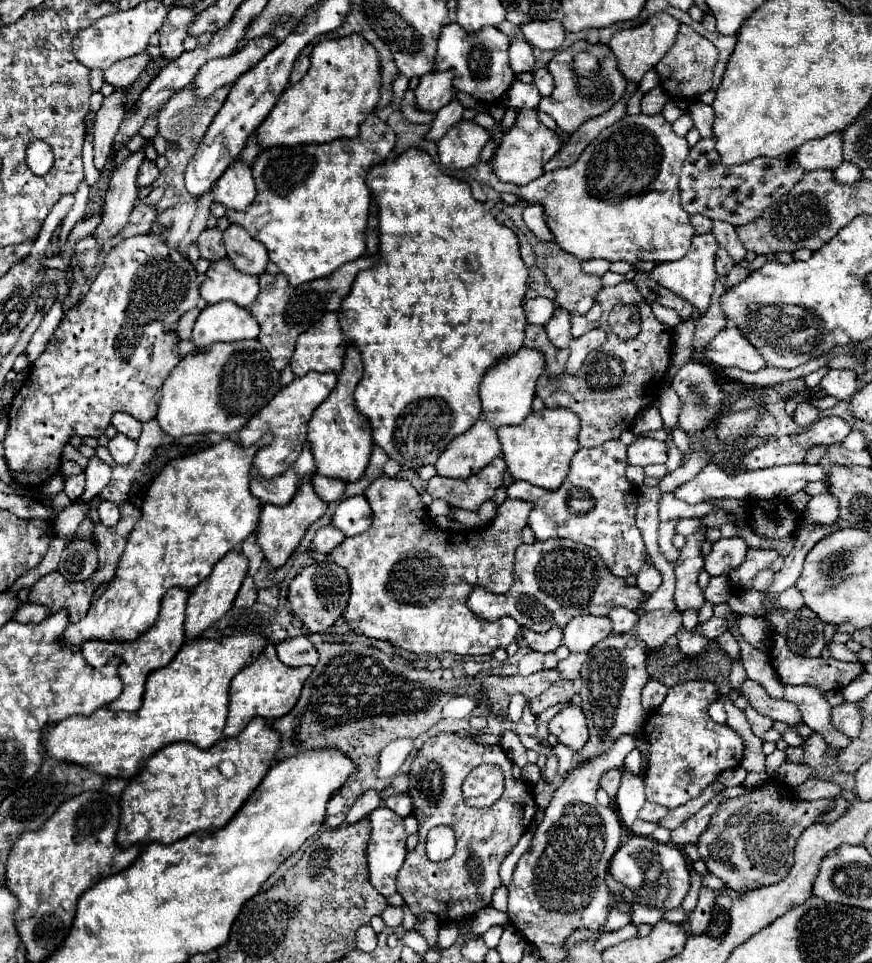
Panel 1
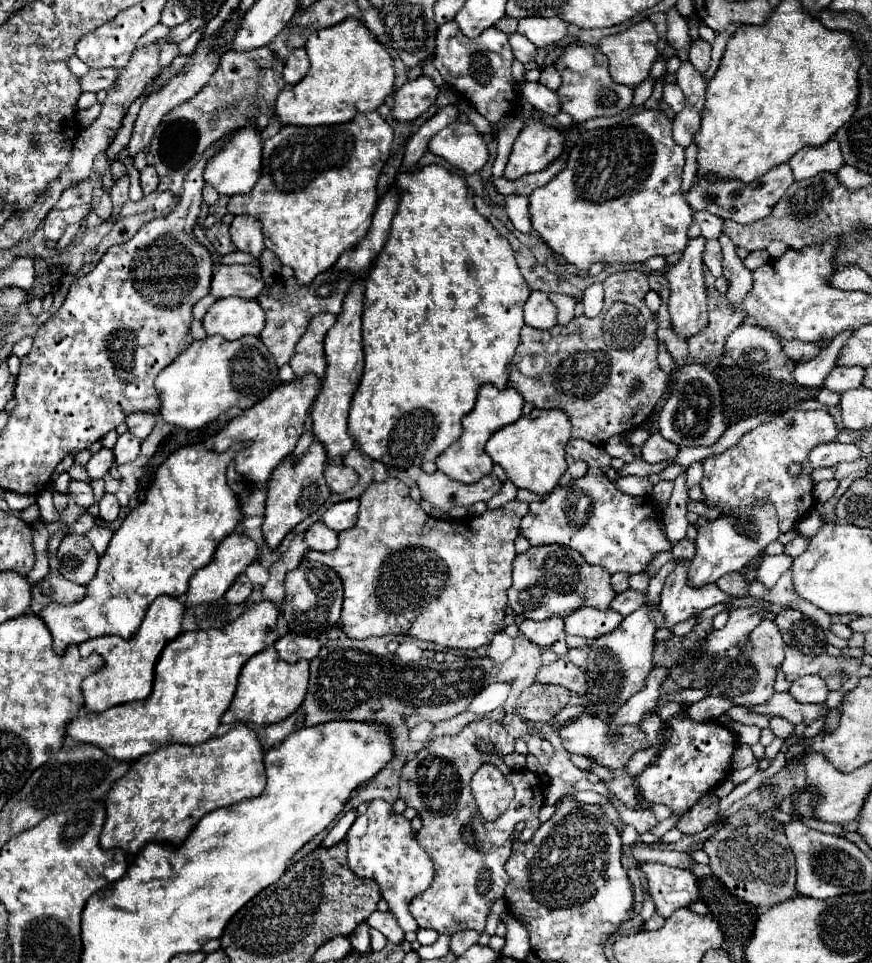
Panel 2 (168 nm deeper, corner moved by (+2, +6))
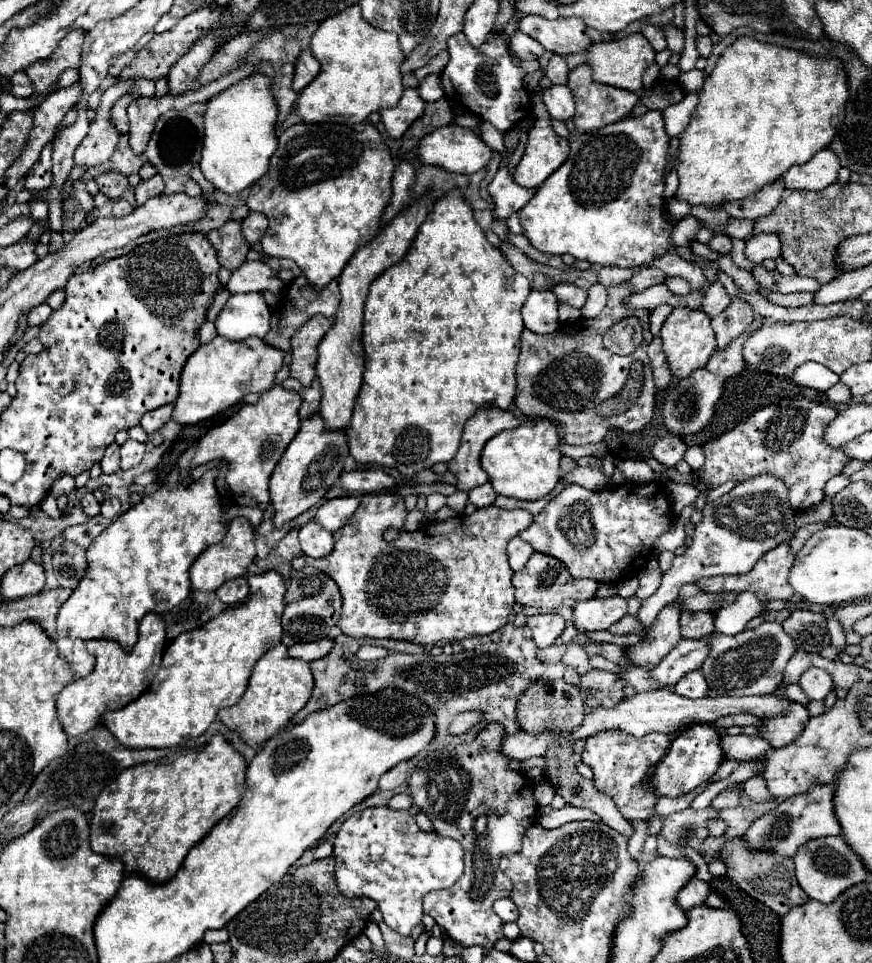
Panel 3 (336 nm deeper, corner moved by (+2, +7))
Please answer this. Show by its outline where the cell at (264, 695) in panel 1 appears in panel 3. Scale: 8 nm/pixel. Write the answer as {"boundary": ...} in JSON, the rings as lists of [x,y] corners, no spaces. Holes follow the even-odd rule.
{"boundary":[[[278,643],[262,659],[258,659],[250,677],[250,685],[240,703],[218,711],[218,719],[230,731],[240,733],[240,739],[246,745],[256,747],[288,725],[288,721],[306,705],[306,701],[312,695],[312,689],[314,679],[308,663],[292,659],[288,655],[288,649],[282,643]]]}

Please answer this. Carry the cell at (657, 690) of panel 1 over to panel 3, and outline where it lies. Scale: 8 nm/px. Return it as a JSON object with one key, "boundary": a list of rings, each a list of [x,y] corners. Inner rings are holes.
{"boundary":[[[690,671],[674,685],[674,691],[688,699],[702,699],[708,695],[708,685],[702,671]]]}

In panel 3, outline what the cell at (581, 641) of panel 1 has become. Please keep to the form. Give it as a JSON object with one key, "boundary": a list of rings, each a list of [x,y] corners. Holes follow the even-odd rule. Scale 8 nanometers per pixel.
{"boundary":[[[620,595],[614,597],[592,597],[574,607],[576,627],[580,631],[602,631],[620,621],[626,615],[626,599]]]}

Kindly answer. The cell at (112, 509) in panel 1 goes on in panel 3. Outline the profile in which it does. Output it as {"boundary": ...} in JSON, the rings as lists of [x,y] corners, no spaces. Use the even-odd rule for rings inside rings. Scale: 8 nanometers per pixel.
{"boundary":[[[106,497],[102,503],[102,515],[104,517],[116,517],[122,511],[122,503],[118,497]]]}

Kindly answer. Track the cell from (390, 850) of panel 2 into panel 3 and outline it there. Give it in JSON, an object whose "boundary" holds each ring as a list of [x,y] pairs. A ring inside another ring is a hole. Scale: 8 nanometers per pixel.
{"boundary":[[[370,807],[362,813],[348,817],[334,839],[334,875],[338,891],[344,897],[368,897],[374,899],[384,915],[384,923],[400,935],[410,935],[412,927],[422,921],[422,897],[434,889],[452,887],[464,871],[464,849],[456,839],[440,833],[422,831],[410,811],[394,811],[390,807]]]}

